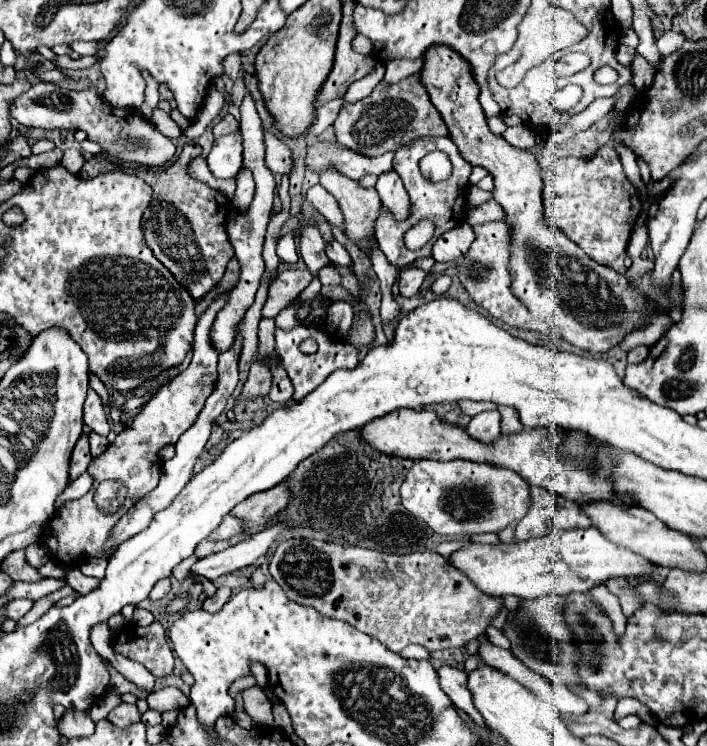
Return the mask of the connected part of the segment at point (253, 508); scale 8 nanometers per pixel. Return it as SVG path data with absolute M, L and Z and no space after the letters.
M278 484L270 490L248 496L244 502L232 508L230 514L240 518L240 522L244 524L242 534L250 538L264 530L264 526L272 520L272 516L288 504L288 498L290 498L288 488L284 484Z

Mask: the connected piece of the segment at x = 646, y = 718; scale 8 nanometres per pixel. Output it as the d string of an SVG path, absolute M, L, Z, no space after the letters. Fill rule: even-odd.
M620 698L618 700L618 706L616 706L616 712L614 712L614 718L624 718L628 714L636 714L642 722L647 722L652 725L656 725L658 720L652 714L652 712L636 698Z

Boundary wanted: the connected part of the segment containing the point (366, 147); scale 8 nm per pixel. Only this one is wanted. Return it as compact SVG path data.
M412 74L398 84L380 82L370 96L358 102L346 102L334 122L334 132L344 148L348 146L362 156L380 156L390 150L396 152L400 146L424 136L448 136L448 128L430 102L418 74Z

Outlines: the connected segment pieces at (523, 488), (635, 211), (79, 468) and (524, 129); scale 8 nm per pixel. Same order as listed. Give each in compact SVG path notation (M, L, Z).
M416 460L406 474L400 494L402 504L434 532L446 536L470 536L480 532L500 532L524 518L530 508L528 482L506 468L476 464L468 460Z
M604 146L592 160L570 160L544 172L544 216L546 224L564 232L592 260L610 266L626 252L634 220L642 212L638 190L628 182L614 146Z
M82 434L78 444L74 446L74 452L70 456L70 470L68 470L68 476L70 476L70 482L76 480L82 472L86 472L88 464L93 457L90 456L90 450L88 450L88 434Z
M520 124L520 126L514 126L514 128L506 128L504 140L518 150L528 150L536 144L536 134L532 130L528 130L528 126Z

